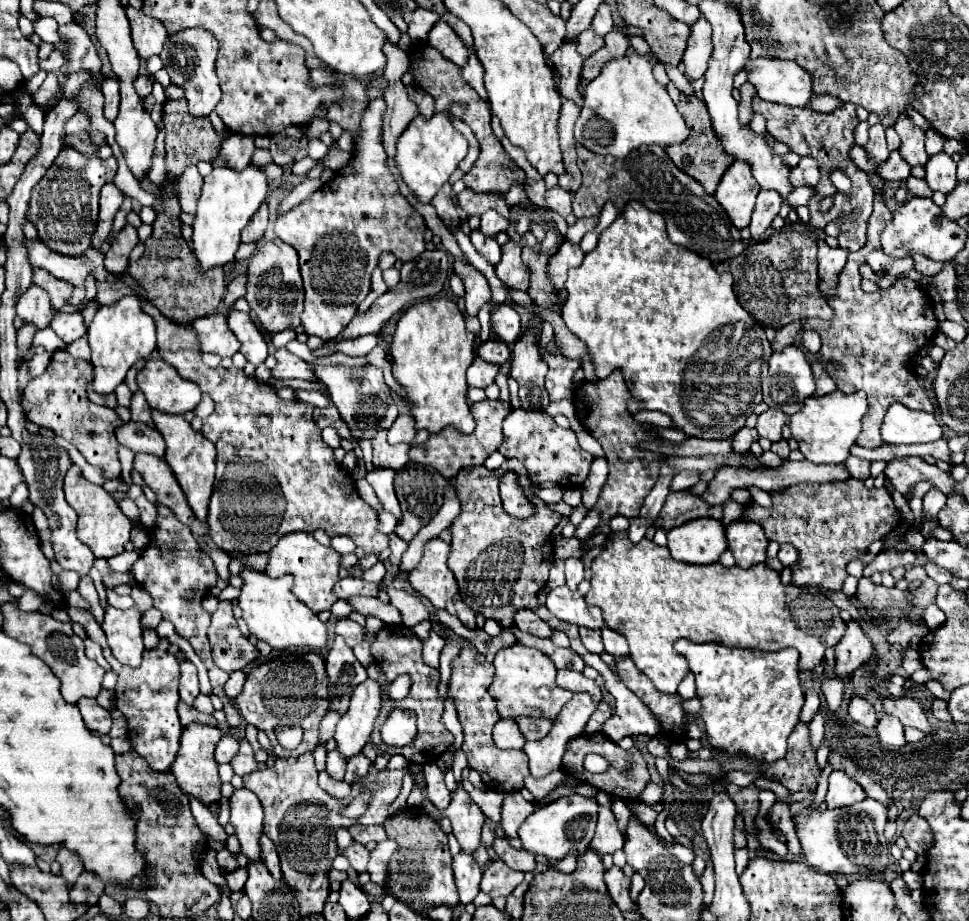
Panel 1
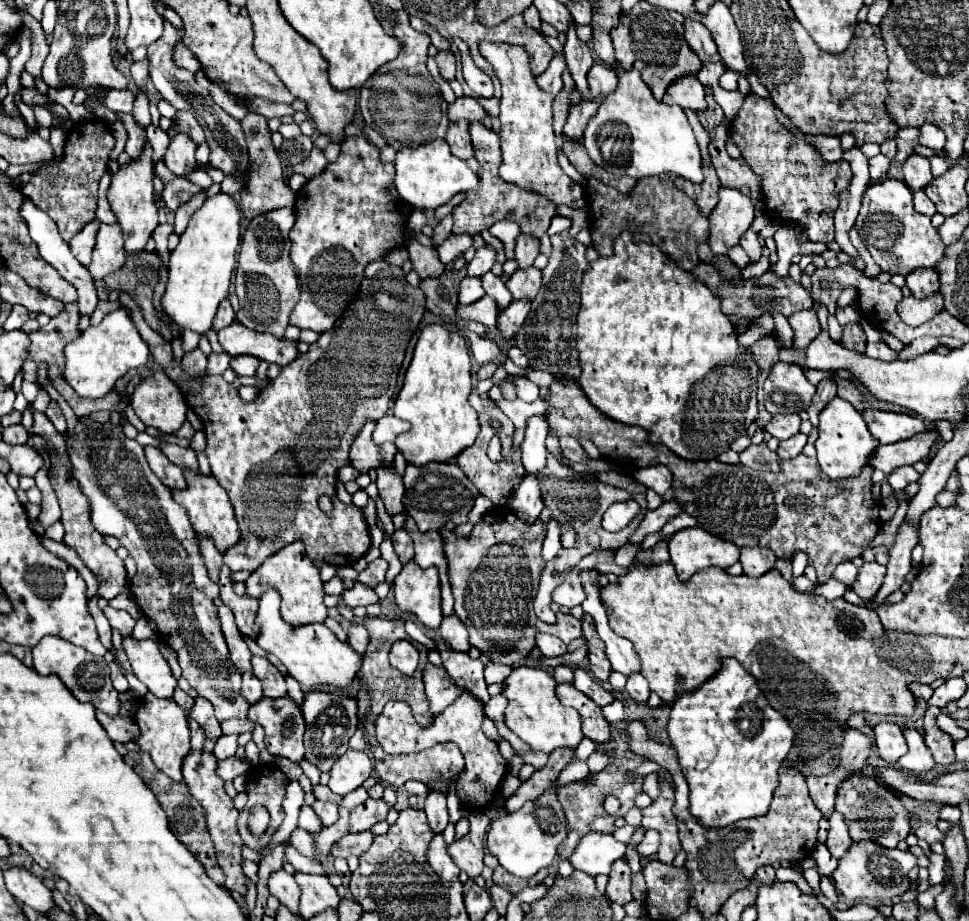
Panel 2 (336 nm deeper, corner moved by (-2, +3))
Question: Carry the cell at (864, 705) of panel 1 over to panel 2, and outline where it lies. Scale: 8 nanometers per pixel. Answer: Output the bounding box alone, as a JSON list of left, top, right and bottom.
[874,722,906,766]

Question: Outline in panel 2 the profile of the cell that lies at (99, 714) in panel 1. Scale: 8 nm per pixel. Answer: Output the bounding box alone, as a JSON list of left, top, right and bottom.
[96,710,138,742]

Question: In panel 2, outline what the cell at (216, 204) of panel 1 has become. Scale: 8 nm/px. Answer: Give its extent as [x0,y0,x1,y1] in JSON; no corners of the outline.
[162,192,242,334]

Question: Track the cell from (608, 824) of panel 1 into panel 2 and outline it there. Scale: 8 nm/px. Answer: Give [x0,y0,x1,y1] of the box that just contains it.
[568,832,626,876]

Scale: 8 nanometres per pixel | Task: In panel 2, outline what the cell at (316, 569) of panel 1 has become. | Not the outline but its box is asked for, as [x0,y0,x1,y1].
[246,542,328,626]

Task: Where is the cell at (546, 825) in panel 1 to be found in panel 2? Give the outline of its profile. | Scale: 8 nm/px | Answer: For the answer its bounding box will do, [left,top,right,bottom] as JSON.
[488,790,566,878]

